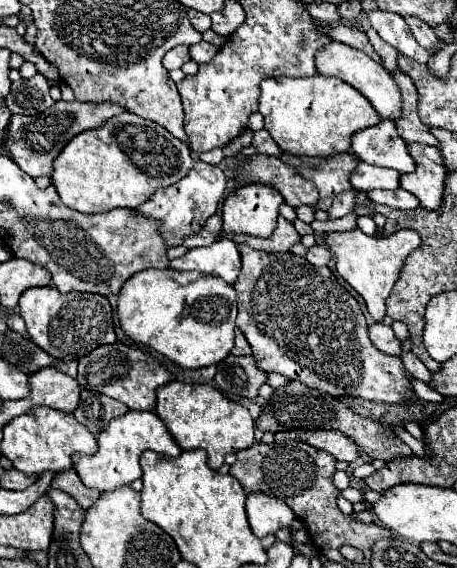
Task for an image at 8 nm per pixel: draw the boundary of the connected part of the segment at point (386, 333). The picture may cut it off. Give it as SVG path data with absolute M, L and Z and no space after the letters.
M376 322L372 326L368 326L368 334L370 334L370 340L372 344L386 352L386 354L392 354L392 356L400 356L402 354L402 344L398 342L398 338L394 336L394 330L392 326L386 326L382 322Z

